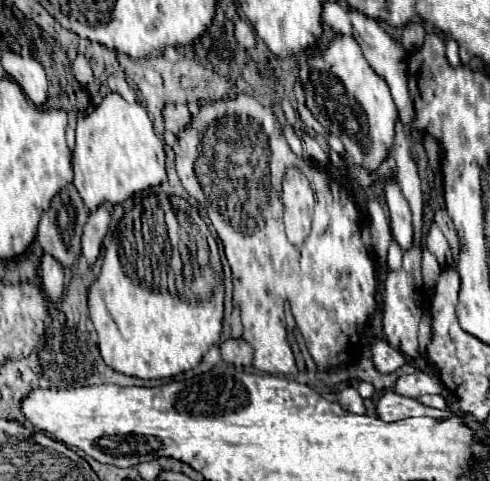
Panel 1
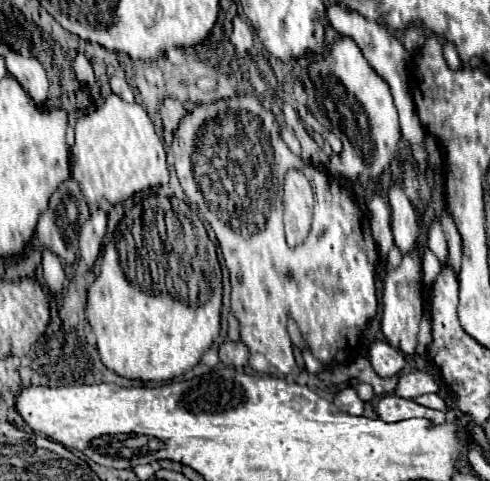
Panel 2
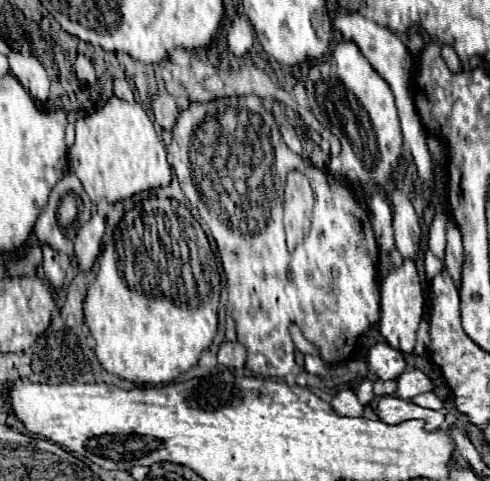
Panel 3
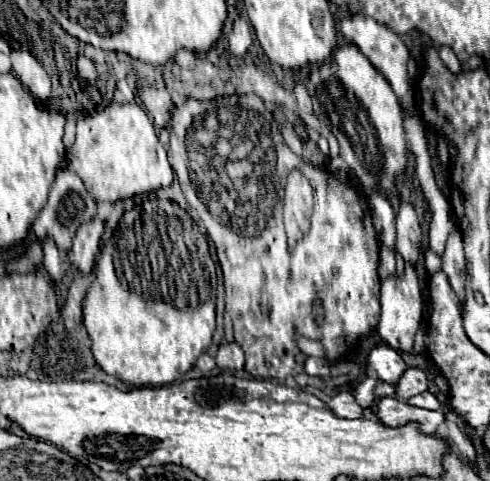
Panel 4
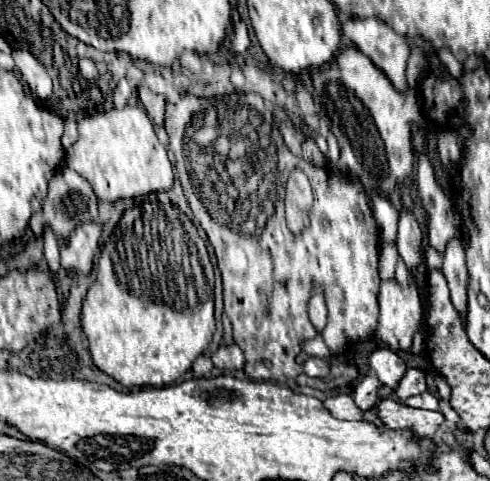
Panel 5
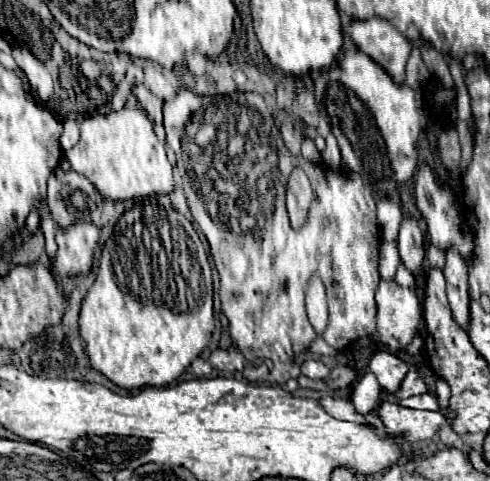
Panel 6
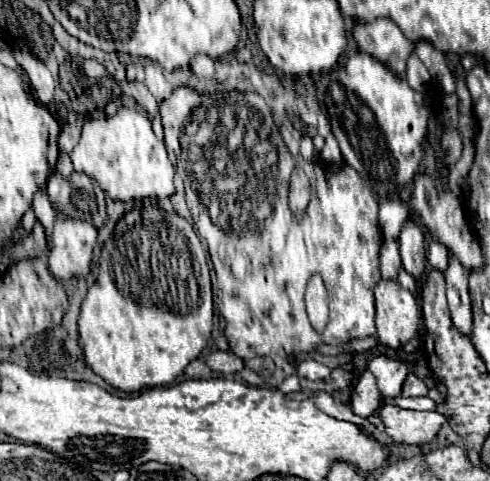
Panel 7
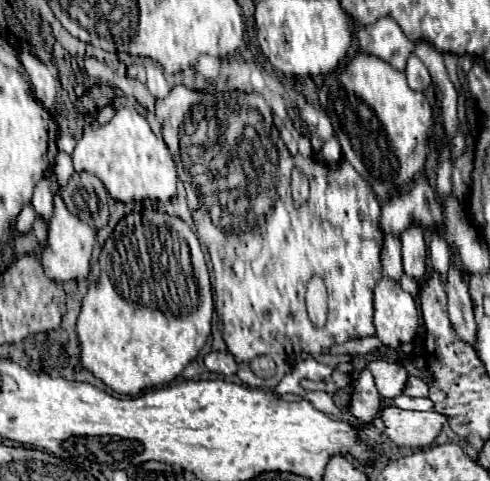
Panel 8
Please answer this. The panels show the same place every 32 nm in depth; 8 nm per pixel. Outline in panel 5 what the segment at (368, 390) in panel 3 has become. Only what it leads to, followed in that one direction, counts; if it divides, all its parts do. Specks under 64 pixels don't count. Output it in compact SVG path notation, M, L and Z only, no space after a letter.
M368 374L362 382L356 384L352 396L354 396L354 402L356 402L356 406L360 410L370 410L372 406L376 406L376 402L378 402L378 394L376 394L378 386L380 386L380 382L372 374Z

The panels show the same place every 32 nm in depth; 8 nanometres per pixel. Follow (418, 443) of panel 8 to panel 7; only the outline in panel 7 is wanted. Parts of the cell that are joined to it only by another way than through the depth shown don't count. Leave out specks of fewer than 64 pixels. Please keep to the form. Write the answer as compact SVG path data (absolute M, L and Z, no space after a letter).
M384 404L378 410L386 426L386 434L398 444L424 444L430 442L446 416L440 412L418 412L418 410L404 410L396 404Z

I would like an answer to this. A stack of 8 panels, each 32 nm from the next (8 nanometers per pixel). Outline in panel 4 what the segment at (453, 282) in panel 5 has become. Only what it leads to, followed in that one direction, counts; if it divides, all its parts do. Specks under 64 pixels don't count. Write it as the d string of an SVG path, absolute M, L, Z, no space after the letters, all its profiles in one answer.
M454 230L448 236L446 252L442 256L442 272L448 276L458 300L464 296L464 248L462 248L462 236L460 230Z

